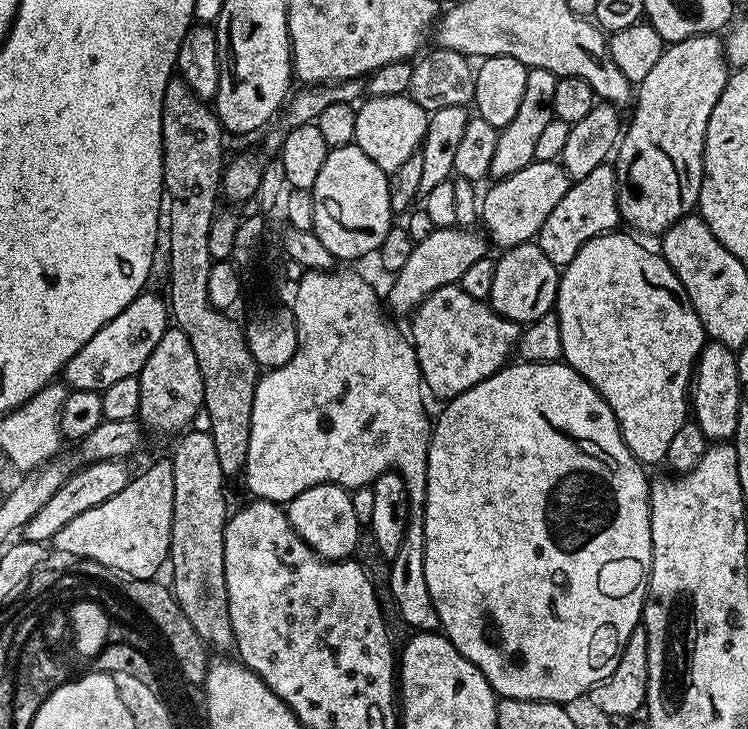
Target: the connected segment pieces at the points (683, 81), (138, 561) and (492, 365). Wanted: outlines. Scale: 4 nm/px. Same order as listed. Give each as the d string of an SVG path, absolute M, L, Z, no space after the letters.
M716 34L707 36L695 36L694 38L686 38L669 43L665 47L662 58L658 58L658 63L650 69L650 74L646 74L646 78L635 89L634 105L636 110L632 114L632 121L627 121L626 131L623 133L622 139L618 145L618 151L614 156L614 167L616 169L616 189L618 190L618 204L620 206L620 219L629 229L640 232L657 232L663 234L668 228L672 228L686 214L691 213L693 209L700 203L700 187L702 186L702 178L704 177L704 139L706 138L706 126L710 122L710 114L714 110L714 106L718 102L718 98L722 94L722 90L726 86L730 75L729 65L726 63L724 55L724 45L721 37Z
M164 458L152 464L141 476L133 475L128 485L114 498L106 498L94 510L86 510L86 514L78 514L71 522L66 522L62 530L58 530L54 544L65 552L65 557L77 560L93 560L102 562L102 566L110 566L114 570L126 570L126 574L134 574L134 578L153 579L160 567L165 567L169 559L168 548L172 545L172 515L174 514L174 470L171 459Z
M459 283L431 292L411 313L410 320L422 383L431 395L433 392L441 396L444 402L505 367L510 360L508 355L517 351L522 335L521 325L495 312L491 304L470 298Z

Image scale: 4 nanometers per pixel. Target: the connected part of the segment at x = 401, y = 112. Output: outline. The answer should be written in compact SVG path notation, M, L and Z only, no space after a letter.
M408 94L386 98L374 96L365 99L356 108L354 142L383 172L391 174L398 170L398 166L402 166L402 162L406 162L406 158L419 153L420 145L423 144L424 135L428 129L429 115L430 113L422 110L422 106L418 106L418 102L414 102Z

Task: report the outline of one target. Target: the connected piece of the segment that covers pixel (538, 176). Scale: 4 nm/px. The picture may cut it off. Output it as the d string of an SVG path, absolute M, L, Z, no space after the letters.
M535 159L522 170L497 179L493 184L496 185L482 196L482 228L484 224L483 231L491 243L493 240L500 250L507 250L539 237L540 227L550 218L550 210L554 210L568 192L570 177L563 164Z

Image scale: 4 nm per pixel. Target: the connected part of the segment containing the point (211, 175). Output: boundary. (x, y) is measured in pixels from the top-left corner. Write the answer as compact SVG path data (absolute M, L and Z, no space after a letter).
M173 78L166 86L166 98L162 98L162 150L164 151L164 190L166 193L166 236L168 232L168 292L166 291L166 300L170 305L170 316L174 321L175 327L181 328L186 334L186 338L190 338L190 346L194 346L194 358L198 358L198 370L202 374L202 386L204 387L204 407L203 411L208 412L207 431L212 433L214 438L214 451L218 454L218 466L222 466L225 477L239 477L244 470L246 462L246 454L250 450L250 414L254 410L254 390L258 379L258 365L254 360L254 356L247 346L247 340L244 337L245 329L239 324L236 325L231 320L227 311L214 307L210 302L210 294L206 294L207 279L210 274L210 266L214 263L210 254L210 226L212 219L218 214L216 208L216 199L219 201L222 196L222 171L226 164L226 155L224 156L224 139L225 133L220 127L220 119L216 117L215 111L205 101L198 98L198 94L194 94L194 90L190 90L190 86L186 86L186 82L179 78Z

